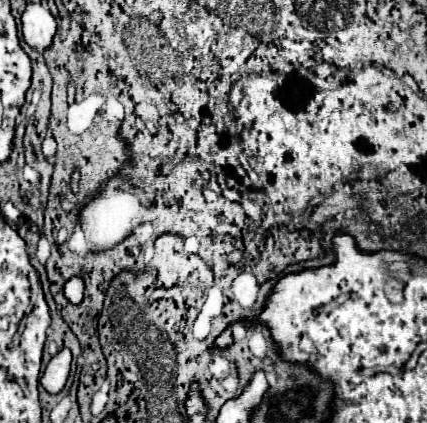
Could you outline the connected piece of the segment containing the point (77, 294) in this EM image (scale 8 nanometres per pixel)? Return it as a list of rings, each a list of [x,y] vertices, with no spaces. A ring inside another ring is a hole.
[[[71,276],[65,286],[63,286],[63,294],[71,304],[81,304],[83,296],[85,296],[85,284],[81,276]]]

